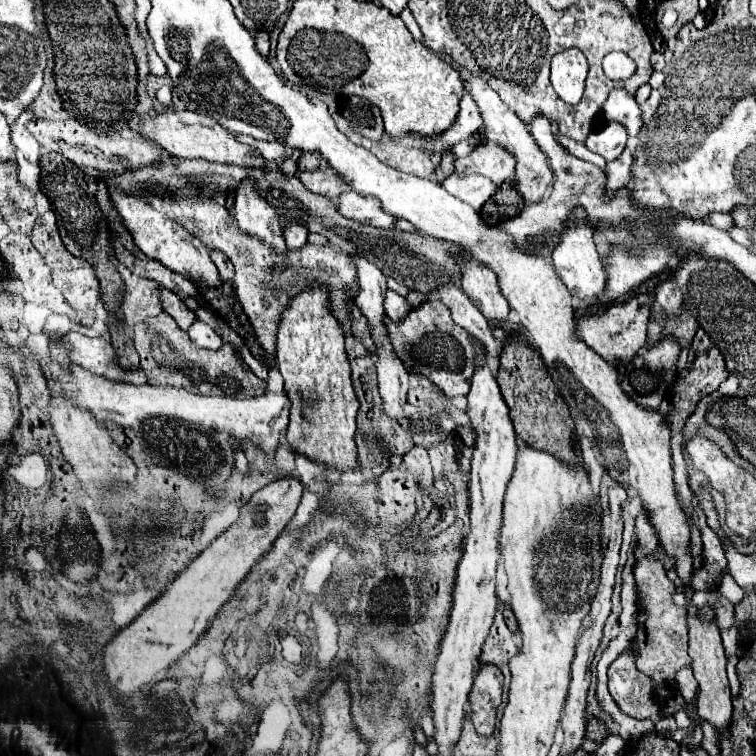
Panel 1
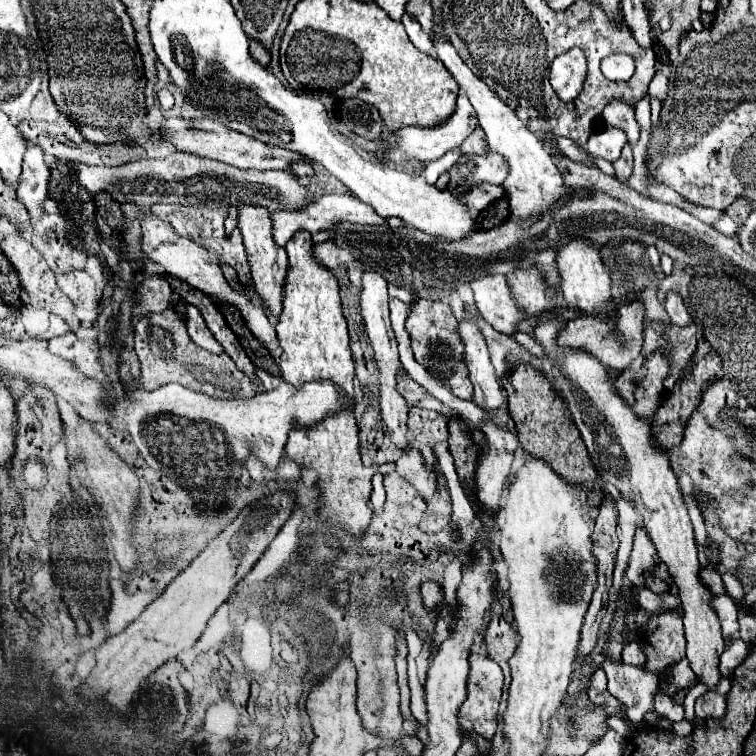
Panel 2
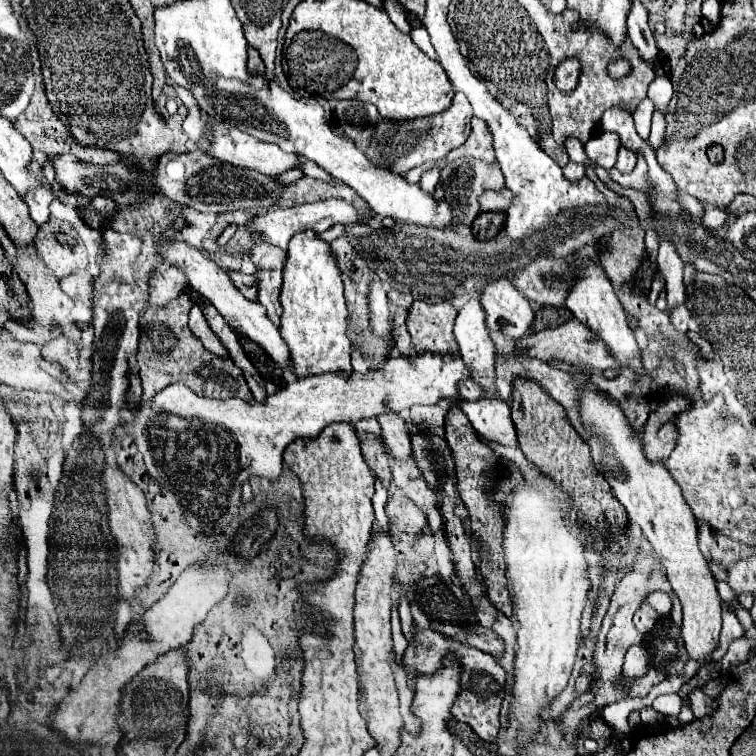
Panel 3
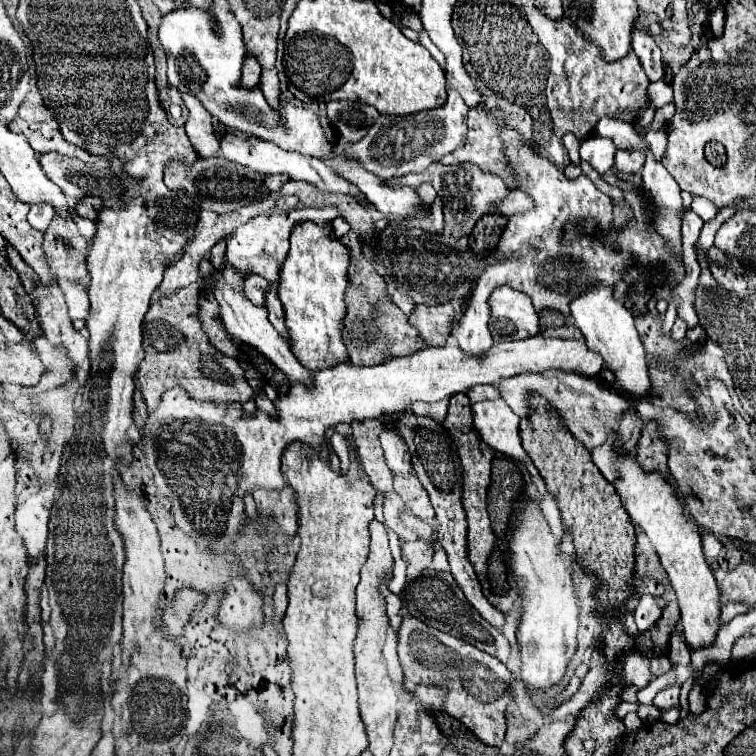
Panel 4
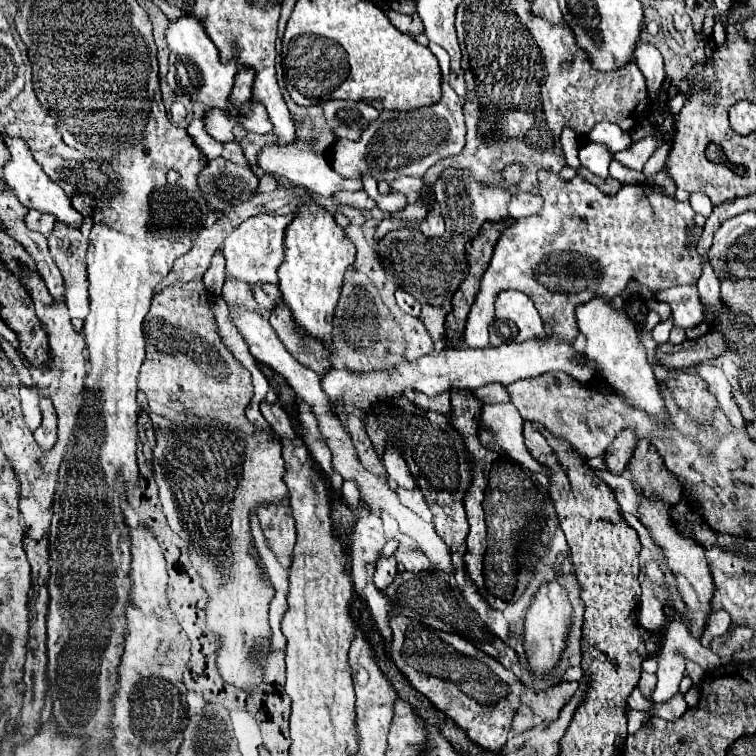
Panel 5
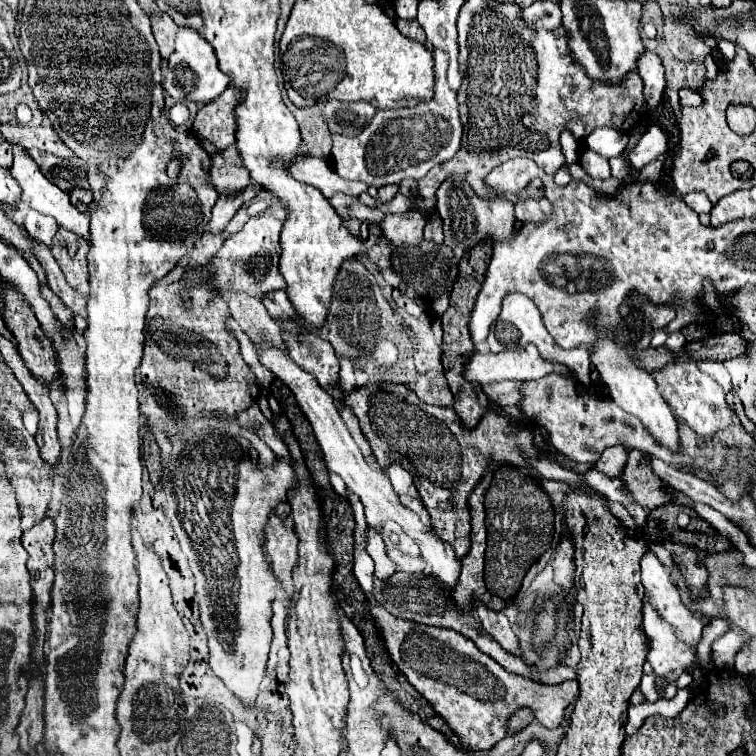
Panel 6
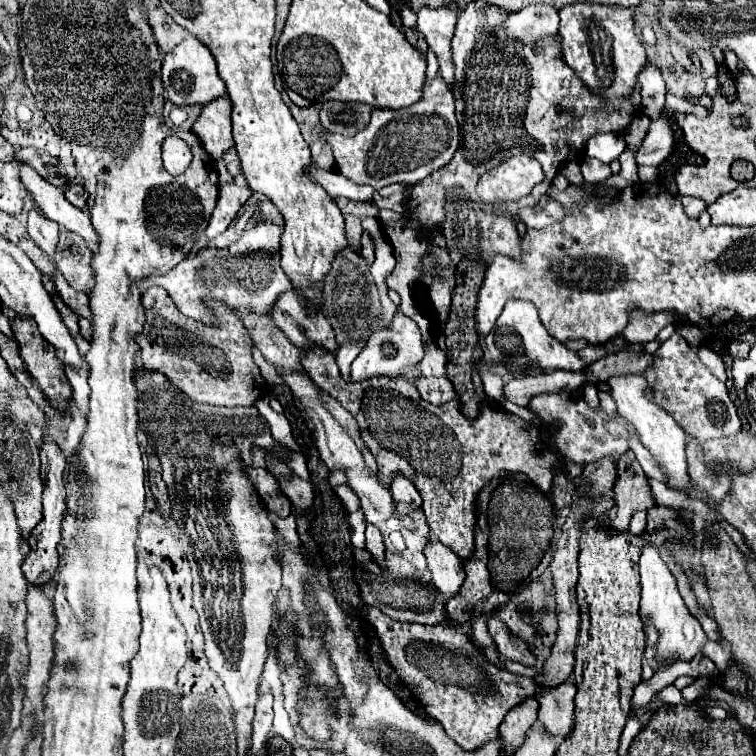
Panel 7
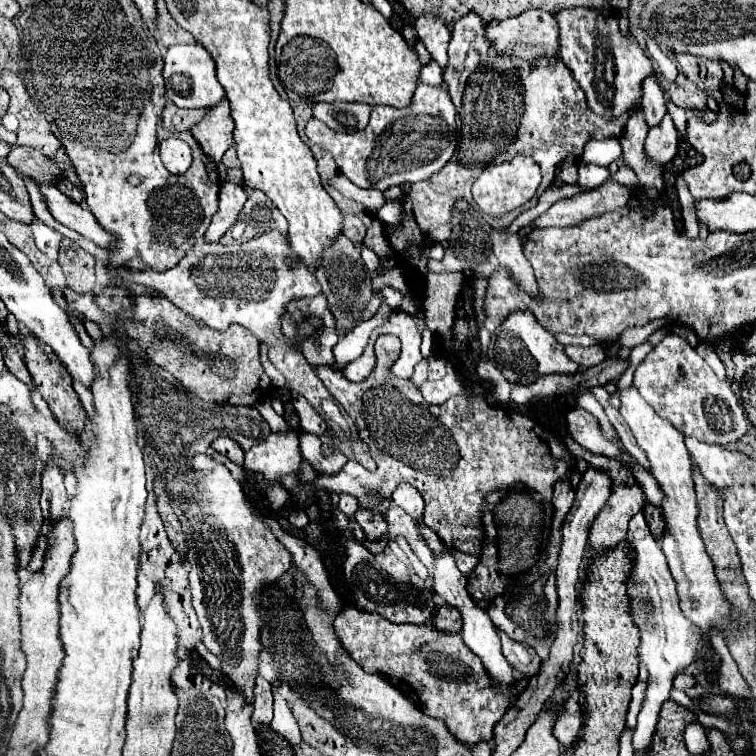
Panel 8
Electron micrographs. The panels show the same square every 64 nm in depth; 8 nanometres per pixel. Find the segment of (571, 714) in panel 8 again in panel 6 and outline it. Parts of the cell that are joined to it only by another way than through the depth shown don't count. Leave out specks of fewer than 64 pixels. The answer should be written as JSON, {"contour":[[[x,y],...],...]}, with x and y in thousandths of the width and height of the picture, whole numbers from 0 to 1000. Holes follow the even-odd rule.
{"contour":[[[500,802],[495,804],[492,817],[508,841],[511,860],[521,878],[569,929],[574,942],[590,952],[614,992],[648,992],[667,976],[669,952],[690,934],[701,934],[720,963],[738,963],[746,952],[749,934],[754,934],[765,918],[762,899],[725,907],[669,889],[646,865],[635,862],[624,847],[601,833],[545,825]]]}

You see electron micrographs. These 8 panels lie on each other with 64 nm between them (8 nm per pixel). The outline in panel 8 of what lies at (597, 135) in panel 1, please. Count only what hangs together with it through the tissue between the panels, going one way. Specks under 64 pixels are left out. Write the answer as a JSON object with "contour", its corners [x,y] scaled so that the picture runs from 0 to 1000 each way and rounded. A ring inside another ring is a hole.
{"contour":[[[772,214],[765,217],[765,246],[772,254],[791,249],[796,241],[804,238],[804,233],[807,233],[804,222],[796,222],[796,220],[788,220],[788,217],[772,217]]]}

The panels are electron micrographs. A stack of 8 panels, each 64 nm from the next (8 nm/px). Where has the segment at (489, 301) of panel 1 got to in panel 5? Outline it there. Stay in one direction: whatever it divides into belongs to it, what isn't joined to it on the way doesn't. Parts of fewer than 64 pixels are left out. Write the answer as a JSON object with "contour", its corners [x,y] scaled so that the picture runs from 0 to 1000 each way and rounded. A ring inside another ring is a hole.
{"contour":[[[667,384],[656,397],[653,442],[664,452],[722,450],[725,442],[704,397],[685,384]]]}

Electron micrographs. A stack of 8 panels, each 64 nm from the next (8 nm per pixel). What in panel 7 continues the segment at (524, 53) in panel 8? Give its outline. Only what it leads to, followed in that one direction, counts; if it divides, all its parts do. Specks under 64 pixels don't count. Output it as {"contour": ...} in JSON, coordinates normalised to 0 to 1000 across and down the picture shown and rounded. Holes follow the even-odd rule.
{"contour":[[[709,5],[675,19],[664,32],[664,42],[680,56],[709,58],[714,50],[733,48],[738,42],[738,29],[735,11]]]}

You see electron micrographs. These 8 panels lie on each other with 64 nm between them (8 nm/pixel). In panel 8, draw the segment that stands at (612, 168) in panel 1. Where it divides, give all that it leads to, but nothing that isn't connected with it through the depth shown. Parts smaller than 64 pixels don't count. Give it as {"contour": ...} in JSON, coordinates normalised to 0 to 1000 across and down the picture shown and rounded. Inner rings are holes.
{"contour":[[[881,151],[870,167],[860,169],[857,183],[854,183],[854,201],[857,201],[857,209],[862,209],[873,217],[884,217],[894,206],[897,172],[894,172],[886,151]]]}

